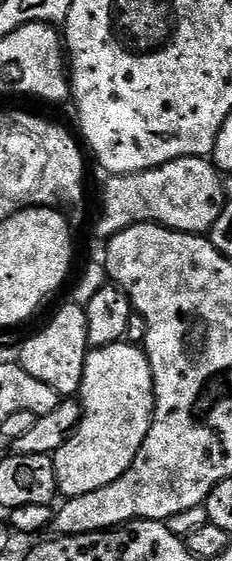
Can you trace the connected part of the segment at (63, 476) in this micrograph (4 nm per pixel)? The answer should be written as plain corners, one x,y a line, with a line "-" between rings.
131,342
96,348
86,353
80,389
82,420
68,442
53,453
58,491
63,497
88,494
116,482
136,458
154,413
154,383
148,358

